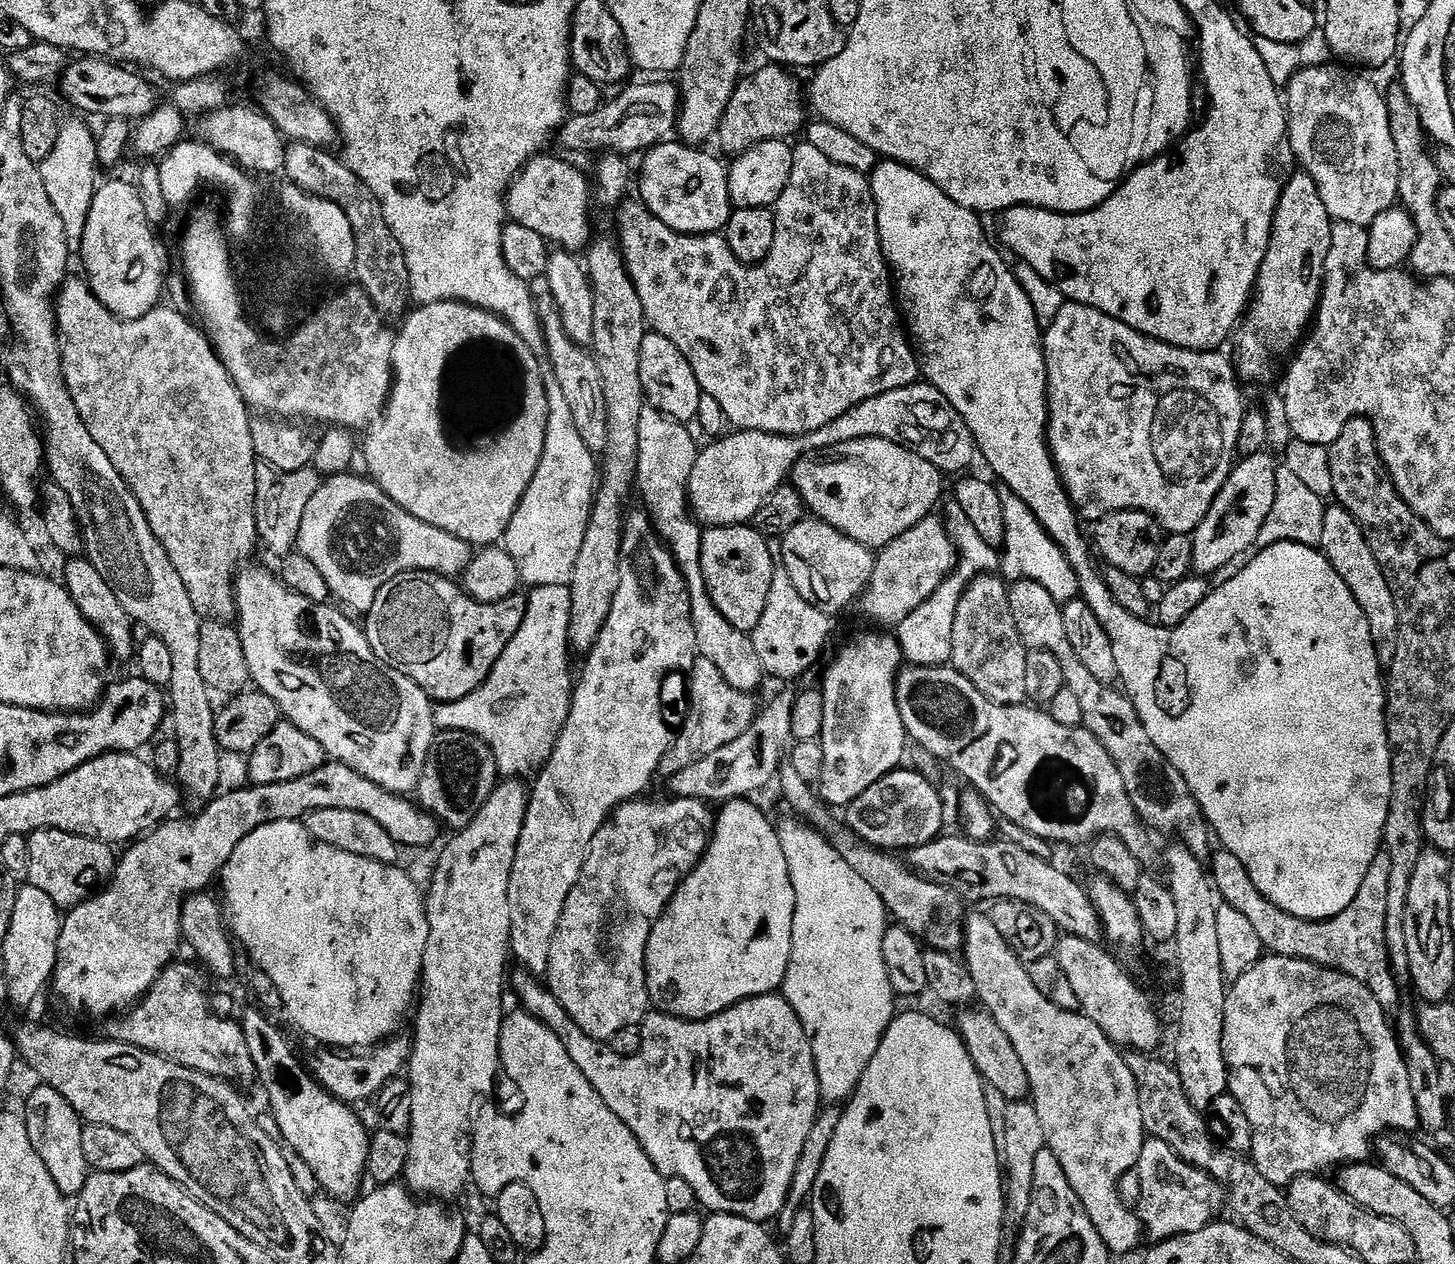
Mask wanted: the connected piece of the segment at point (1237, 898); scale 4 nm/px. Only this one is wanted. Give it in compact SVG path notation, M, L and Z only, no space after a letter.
M1220 846L1217 849L1212 856L1213 865L1211 864L1210 871L1223 900L1225 904L1246 916L1265 949L1277 956L1298 957L1299 960L1310 960L1312 956L1323 953L1322 930L1316 928L1316 922L1300 919L1276 906L1258 890L1241 860L1229 848Z

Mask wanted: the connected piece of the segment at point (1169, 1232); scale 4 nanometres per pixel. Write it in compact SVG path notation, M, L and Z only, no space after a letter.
M1167 1155L1164 1162L1166 1178L1150 1185L1148 1179L1139 1180L1133 1210L1142 1224L1145 1235L1154 1242L1175 1236L1205 1233L1228 1204L1227 1189L1208 1173L1198 1169L1176 1155Z

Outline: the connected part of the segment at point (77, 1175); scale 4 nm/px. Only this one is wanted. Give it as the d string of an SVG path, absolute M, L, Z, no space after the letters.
M40 1086L32 1100L32 1113L27 1113L28 1133L32 1135L32 1144L38 1150L42 1162L46 1162L46 1170L58 1186L58 1190L66 1198L76 1198L86 1186L90 1173L90 1165L83 1150L82 1117L76 1113L74 1106L58 1094L58 1090Z

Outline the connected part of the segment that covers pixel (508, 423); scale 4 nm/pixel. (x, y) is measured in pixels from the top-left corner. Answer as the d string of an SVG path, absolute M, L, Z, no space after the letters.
M445 301L436 305L417 307L408 312L404 329L395 337L396 350L392 354L392 368L404 368L404 372L396 372L392 385L392 394L388 398L388 407L378 426L371 429L372 435L372 472L376 483L384 488L398 506L404 508L415 518L440 527L444 531L464 540L471 546L496 546L504 539L508 523L525 499L528 486L536 469L542 463L541 441L524 440L524 436L532 436L549 427L548 420L540 416L548 408L548 392L544 389L544 376L540 373L540 360L536 352L527 344L529 342L500 316L487 312L485 308L473 308L470 304Z

